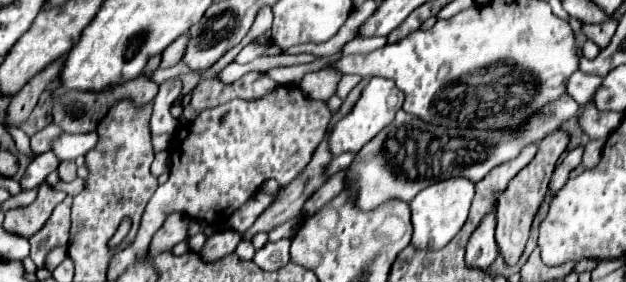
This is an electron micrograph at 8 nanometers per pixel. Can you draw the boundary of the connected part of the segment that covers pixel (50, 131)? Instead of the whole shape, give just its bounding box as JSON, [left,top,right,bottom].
[30,124,62,154]

